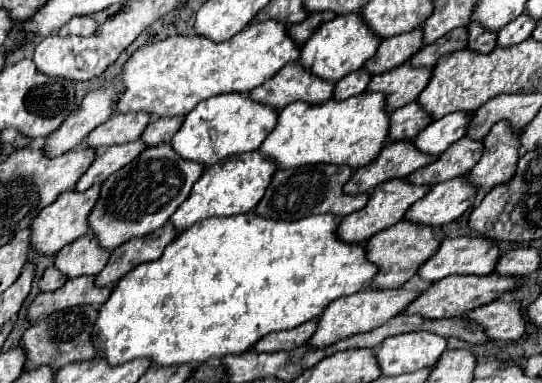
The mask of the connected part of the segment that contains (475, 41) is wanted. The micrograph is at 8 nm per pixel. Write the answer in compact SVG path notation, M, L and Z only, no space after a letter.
M467 24L469 30L469 42L467 42L467 50L473 50L477 54L487 54L495 48L495 36L491 32L481 32L481 28L477 28L477 24Z

